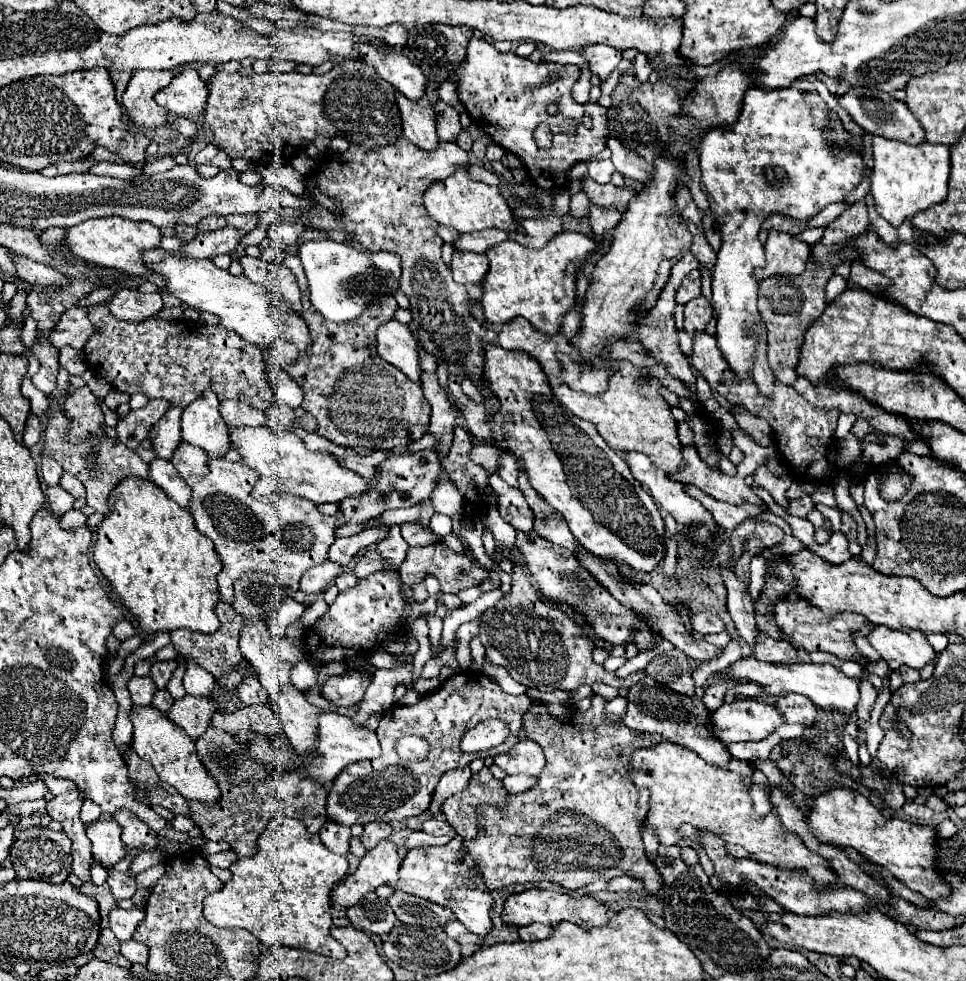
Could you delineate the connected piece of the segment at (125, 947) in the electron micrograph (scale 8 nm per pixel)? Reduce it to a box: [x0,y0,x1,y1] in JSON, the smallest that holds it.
[121,940,149,964]

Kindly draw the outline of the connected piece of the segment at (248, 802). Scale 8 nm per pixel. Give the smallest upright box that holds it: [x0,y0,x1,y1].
[189,772,327,858]

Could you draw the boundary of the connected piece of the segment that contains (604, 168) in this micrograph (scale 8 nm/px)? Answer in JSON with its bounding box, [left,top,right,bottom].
[589,158,615,184]

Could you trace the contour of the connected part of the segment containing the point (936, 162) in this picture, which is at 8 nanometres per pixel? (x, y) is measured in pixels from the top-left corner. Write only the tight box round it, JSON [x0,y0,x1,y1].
[871,136,949,226]

